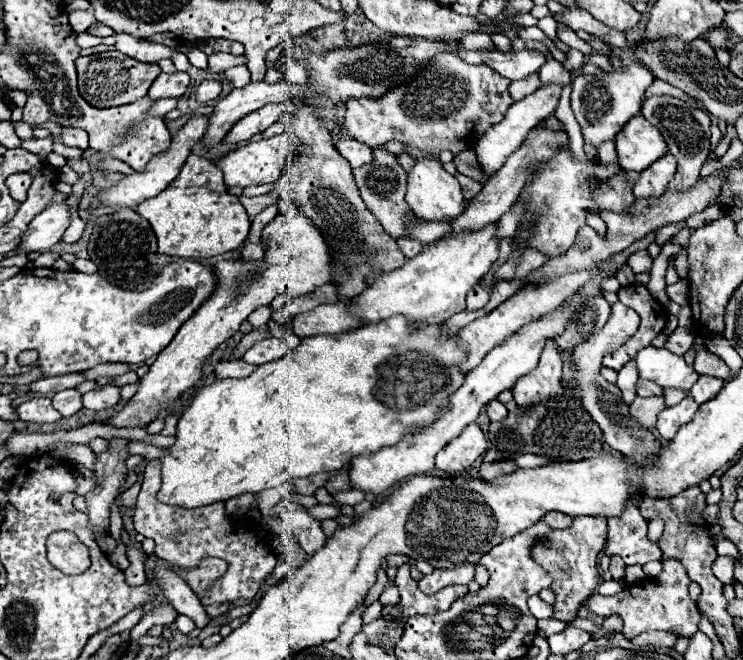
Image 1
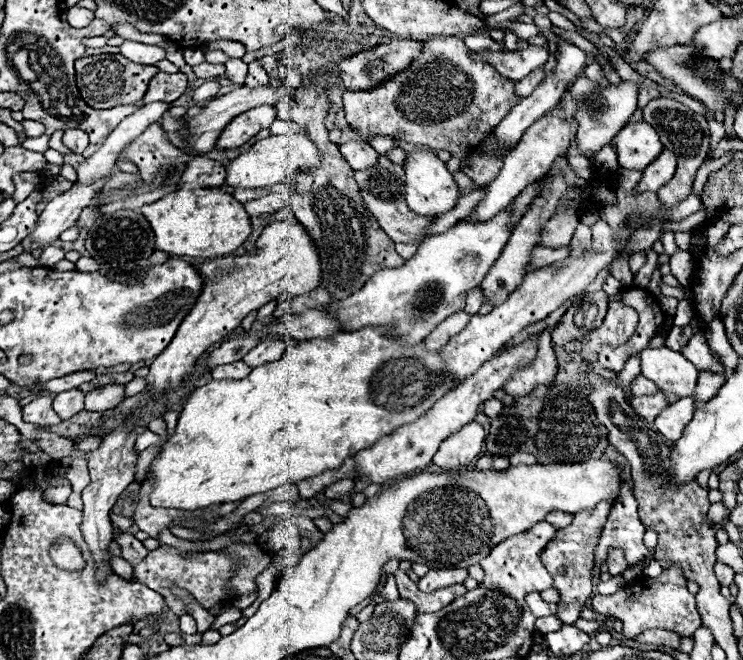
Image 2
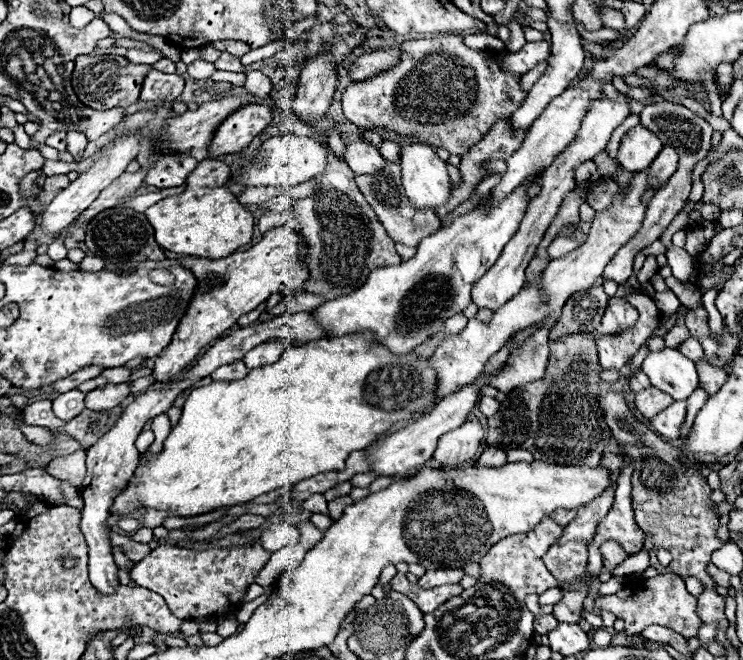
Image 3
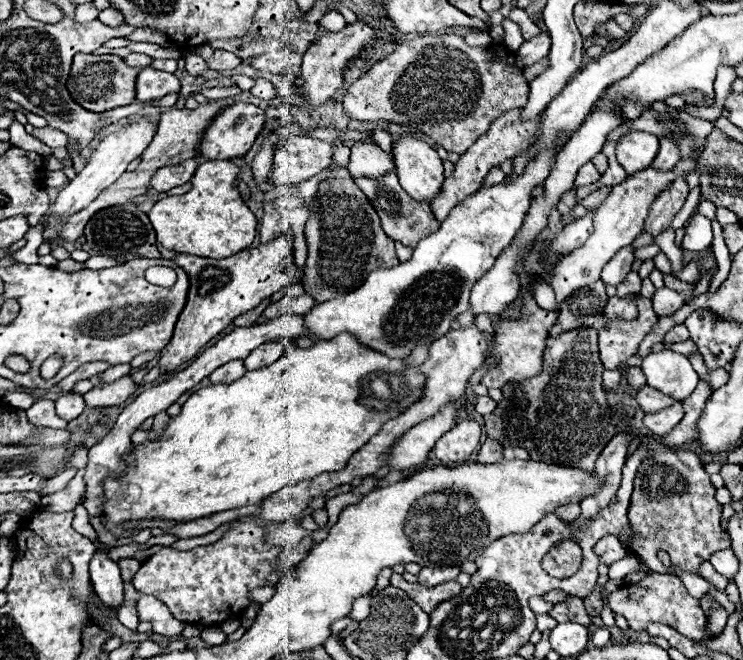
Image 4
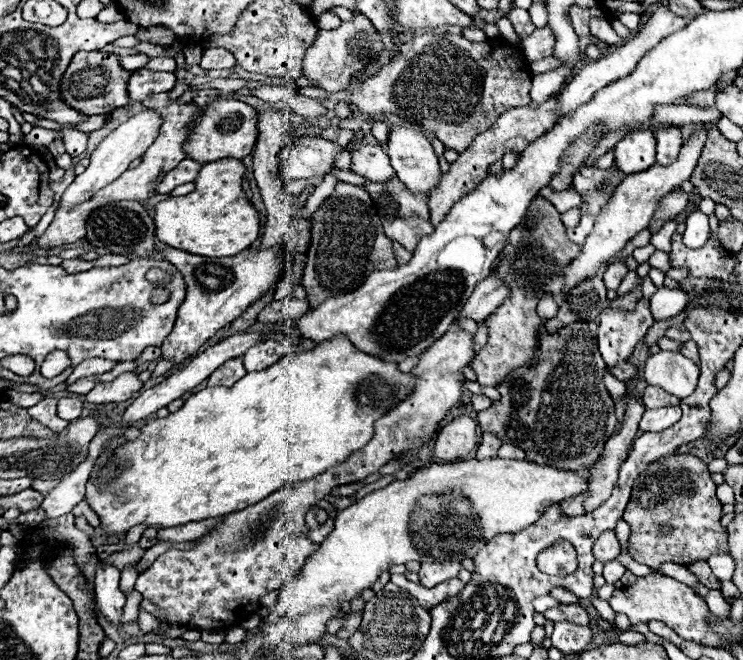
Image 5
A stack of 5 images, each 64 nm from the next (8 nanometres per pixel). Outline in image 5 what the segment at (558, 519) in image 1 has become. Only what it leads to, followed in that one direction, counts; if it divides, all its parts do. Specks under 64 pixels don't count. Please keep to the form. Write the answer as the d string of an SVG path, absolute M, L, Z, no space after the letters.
M582 492L582 494L574 496L574 498L562 500L562 502L560 502L562 512L564 512L566 516L582 516L582 514L586 514L586 510L584 510L584 500L586 500L588 496L590 496L590 492Z

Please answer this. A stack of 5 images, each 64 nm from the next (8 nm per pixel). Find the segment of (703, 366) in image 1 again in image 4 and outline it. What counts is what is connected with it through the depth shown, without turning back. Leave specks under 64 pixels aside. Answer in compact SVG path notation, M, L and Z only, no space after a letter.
M686 340L686 342L674 342L674 344L664 344L664 348L672 350L674 352L680 352L680 354L690 354L690 352L696 352L696 344L692 340Z

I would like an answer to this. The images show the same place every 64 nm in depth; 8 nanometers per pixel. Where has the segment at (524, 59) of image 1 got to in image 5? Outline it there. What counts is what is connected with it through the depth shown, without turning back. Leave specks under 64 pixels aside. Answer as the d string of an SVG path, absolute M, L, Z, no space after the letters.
M544 26L544 28L536 28L528 38L524 38L520 42L522 46L522 52L526 56L528 62L534 62L534 60L540 60L540 58L548 58L554 54L554 32L550 26Z

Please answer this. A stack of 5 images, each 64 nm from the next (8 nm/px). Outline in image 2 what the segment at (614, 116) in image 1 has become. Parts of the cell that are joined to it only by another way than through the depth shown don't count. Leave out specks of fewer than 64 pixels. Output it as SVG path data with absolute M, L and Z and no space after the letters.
M578 76L570 88L570 92L580 100L578 112L576 112L576 120L578 120L578 134L576 134L576 144L578 144L578 152L584 156L592 156L596 154L600 148L604 148L606 144L612 142L612 138L626 126L628 118L632 116L632 112L638 106L638 84L630 84L630 82L622 82L620 86L608 86L602 88L598 82L586 78L586 76Z

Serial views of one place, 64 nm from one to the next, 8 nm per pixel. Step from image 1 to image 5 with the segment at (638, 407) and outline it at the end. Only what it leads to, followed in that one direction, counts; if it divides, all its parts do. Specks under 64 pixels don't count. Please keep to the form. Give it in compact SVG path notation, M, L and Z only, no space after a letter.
M648 386L642 394L642 402L644 402L646 408L662 408L662 406L678 406L680 398L674 398L670 394L666 394L658 386Z

